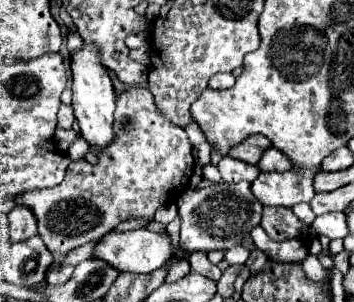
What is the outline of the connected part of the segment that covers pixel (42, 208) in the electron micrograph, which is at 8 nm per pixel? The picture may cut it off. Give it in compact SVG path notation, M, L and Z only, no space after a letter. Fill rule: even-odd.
M131 87L117 95L115 139L111 141L111 145L107 145L107 149L103 149L103 153L97 153L97 163L93 165L89 161L73 161L67 167L65 179L57 187L23 193L17 199L17 203L23 203L33 211L33 215L37 217L39 235L53 253L55 261L63 261L67 251L83 243L101 239L103 235L113 231L121 221L151 219L161 205L175 203L177 197L189 187L193 167L195 167L193 147L187 139L185 129L173 125L157 111L149 87Z

